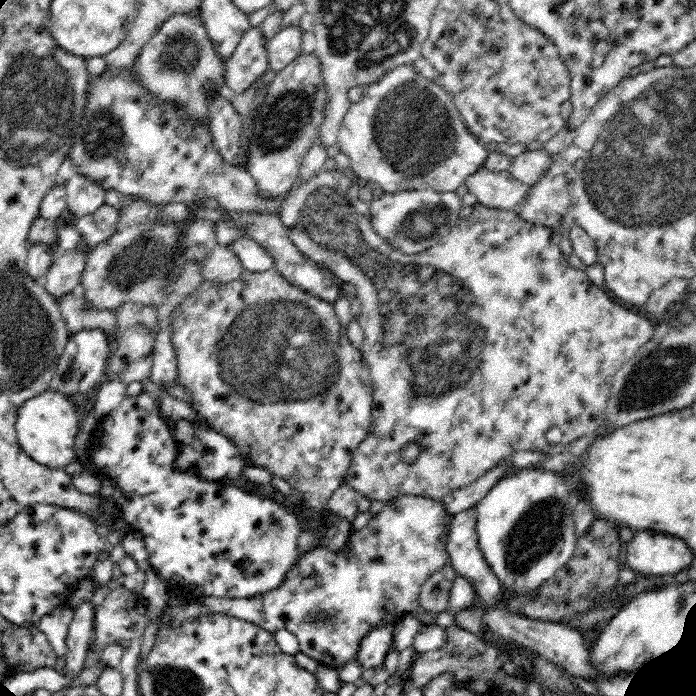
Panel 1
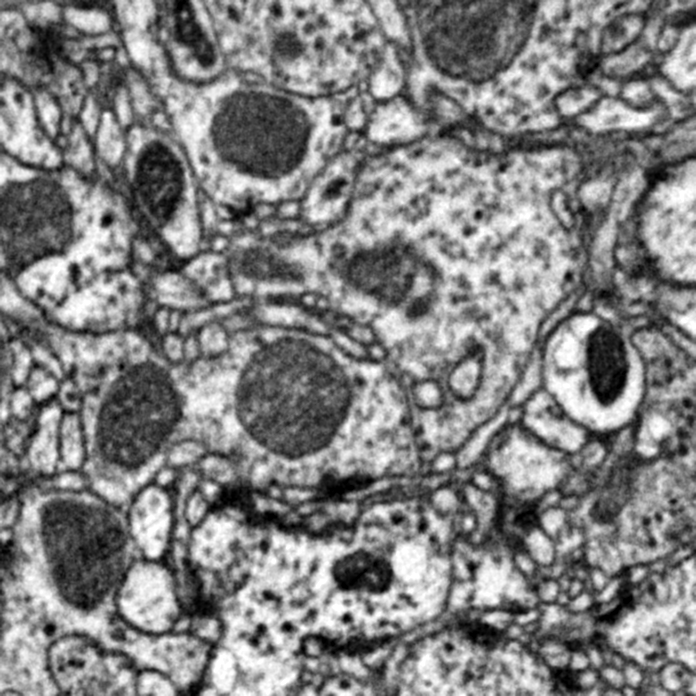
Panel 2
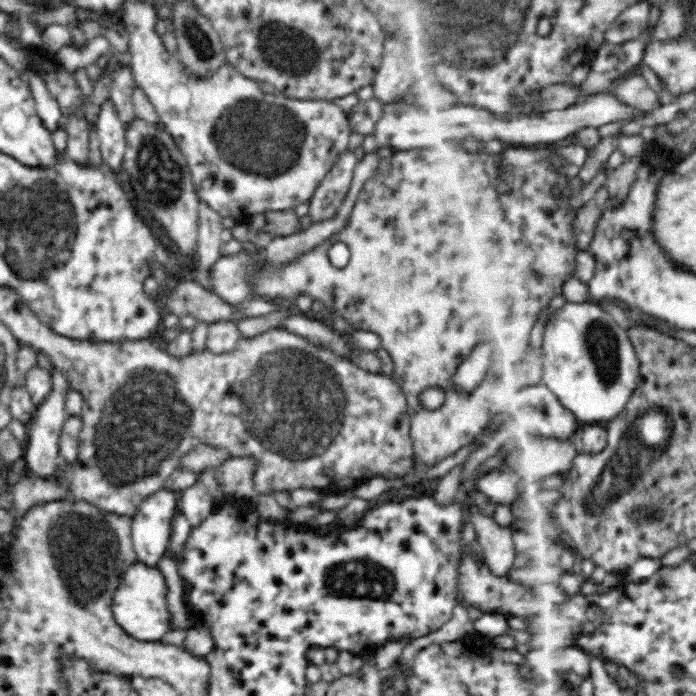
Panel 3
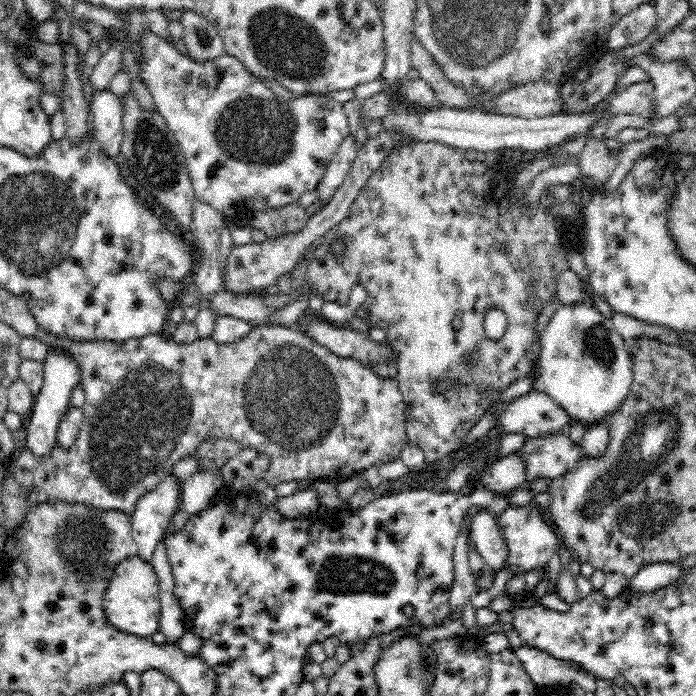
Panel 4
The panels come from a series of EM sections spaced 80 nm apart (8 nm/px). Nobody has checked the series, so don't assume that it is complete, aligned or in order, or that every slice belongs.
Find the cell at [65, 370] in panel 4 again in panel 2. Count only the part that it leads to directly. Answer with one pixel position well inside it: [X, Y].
[43, 456]

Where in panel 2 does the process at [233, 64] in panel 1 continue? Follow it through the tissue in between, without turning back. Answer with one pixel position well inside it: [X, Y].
[80, 155]

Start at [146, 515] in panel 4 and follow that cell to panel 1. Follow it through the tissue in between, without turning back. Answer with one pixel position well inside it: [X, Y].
[79, 370]

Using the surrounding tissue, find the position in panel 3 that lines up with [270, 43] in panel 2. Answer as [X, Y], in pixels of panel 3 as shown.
[271, 49]

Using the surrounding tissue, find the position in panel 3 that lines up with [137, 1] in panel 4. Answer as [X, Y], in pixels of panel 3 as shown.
[138, 7]

